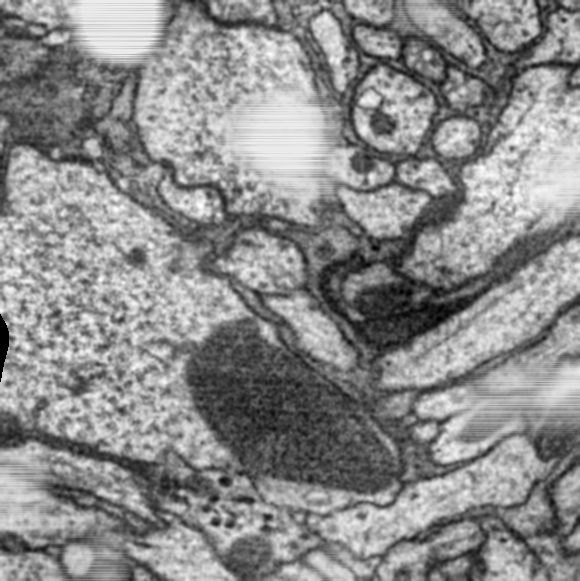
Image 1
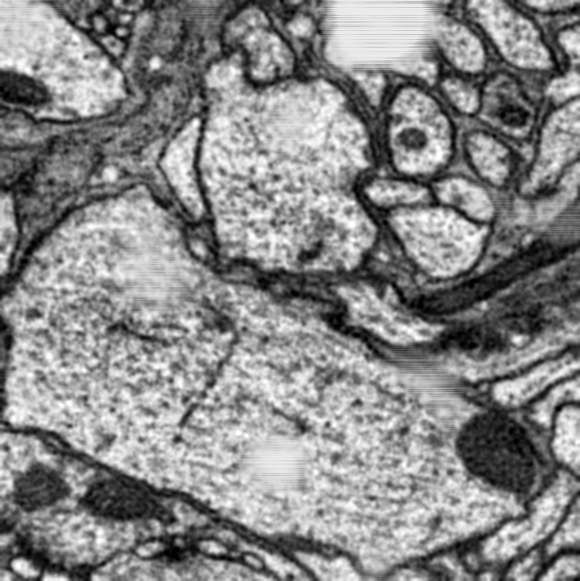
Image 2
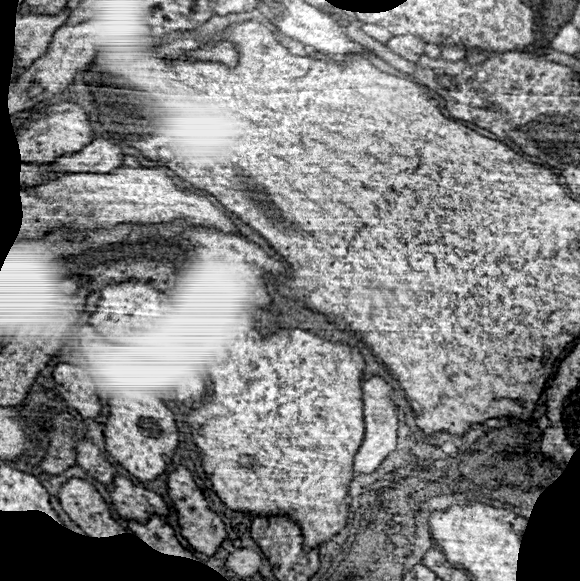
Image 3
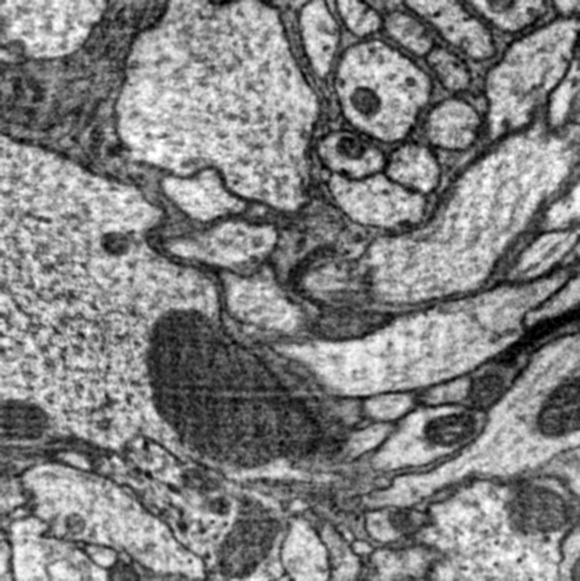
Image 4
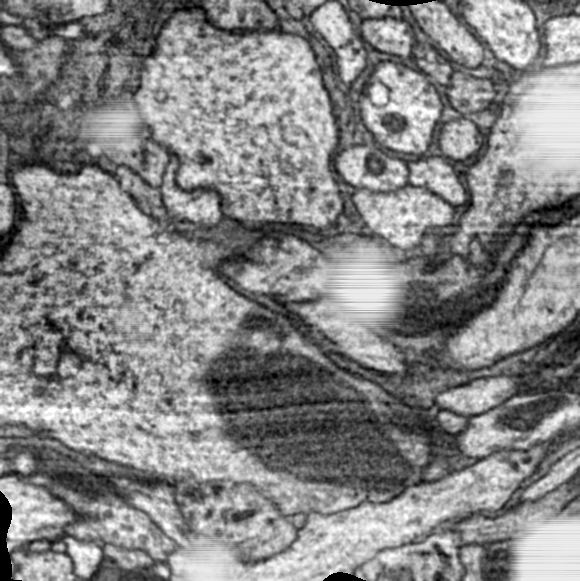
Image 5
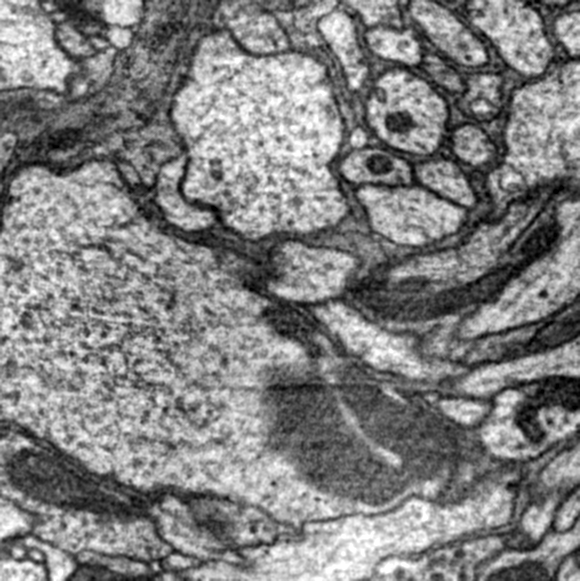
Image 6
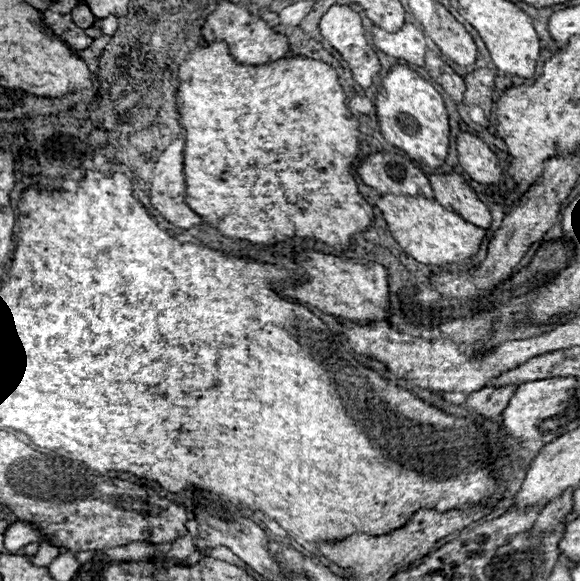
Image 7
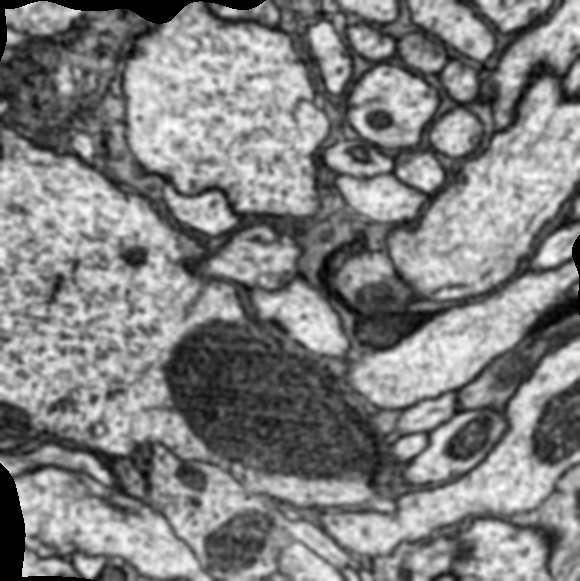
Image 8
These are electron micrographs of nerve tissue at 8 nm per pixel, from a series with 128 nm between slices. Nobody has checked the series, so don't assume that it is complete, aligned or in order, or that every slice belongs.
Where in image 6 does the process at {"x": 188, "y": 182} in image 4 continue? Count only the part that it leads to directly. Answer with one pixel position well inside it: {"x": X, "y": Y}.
{"x": 187, "y": 217}

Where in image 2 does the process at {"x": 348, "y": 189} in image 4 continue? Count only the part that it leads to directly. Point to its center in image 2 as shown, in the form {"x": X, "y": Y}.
{"x": 444, "y": 244}

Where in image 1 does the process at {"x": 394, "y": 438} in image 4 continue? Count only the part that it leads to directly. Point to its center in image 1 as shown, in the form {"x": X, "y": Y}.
{"x": 471, "y": 434}

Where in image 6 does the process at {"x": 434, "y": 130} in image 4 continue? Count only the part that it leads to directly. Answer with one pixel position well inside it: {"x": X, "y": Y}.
{"x": 472, "y": 146}

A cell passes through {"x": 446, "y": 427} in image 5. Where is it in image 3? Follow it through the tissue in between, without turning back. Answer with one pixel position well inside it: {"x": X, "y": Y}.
{"x": 102, "y": 155}

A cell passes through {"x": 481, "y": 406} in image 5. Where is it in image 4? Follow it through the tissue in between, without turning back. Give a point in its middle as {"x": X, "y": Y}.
{"x": 385, "y": 407}

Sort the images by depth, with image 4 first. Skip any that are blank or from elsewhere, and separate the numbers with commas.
4, 8, 1, 5, 6, 7, 3, 2

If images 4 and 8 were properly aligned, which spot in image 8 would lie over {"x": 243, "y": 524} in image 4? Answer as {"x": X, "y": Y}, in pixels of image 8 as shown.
{"x": 235, "y": 517}

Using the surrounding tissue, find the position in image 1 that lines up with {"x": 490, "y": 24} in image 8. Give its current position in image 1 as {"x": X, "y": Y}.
{"x": 480, "y": 37}

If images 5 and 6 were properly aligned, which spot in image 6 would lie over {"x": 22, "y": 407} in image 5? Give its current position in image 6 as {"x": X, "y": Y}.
{"x": 12, "y": 400}

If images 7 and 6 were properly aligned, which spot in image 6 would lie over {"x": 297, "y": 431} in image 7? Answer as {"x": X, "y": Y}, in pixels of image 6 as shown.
{"x": 295, "y": 426}

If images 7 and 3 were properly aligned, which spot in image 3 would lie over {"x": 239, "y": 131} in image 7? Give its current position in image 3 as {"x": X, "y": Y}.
{"x": 309, "y": 463}

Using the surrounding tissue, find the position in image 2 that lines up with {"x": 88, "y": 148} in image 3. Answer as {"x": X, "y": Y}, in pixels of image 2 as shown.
{"x": 513, "y": 403}

